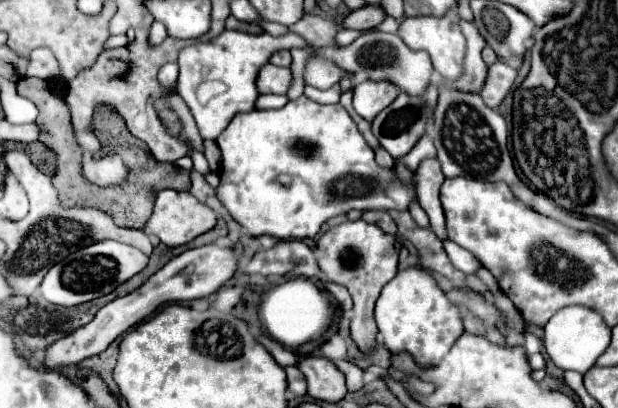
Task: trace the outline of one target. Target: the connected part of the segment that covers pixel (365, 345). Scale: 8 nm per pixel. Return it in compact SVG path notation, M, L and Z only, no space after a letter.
M362 219L358 221L344 221L332 229L328 229L318 239L318 265L326 273L328 281L344 285L352 299L352 321L350 321L350 333L356 345L364 355L368 355L376 345L376 321L374 321L374 307L376 299L380 297L382 287L396 277L398 271L398 253L400 245L394 235L384 233L380 227L366 223Z

